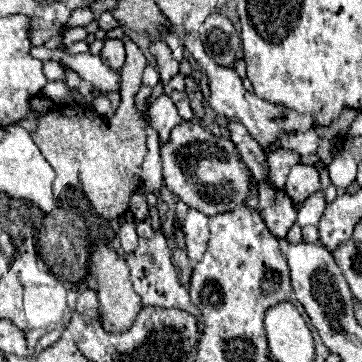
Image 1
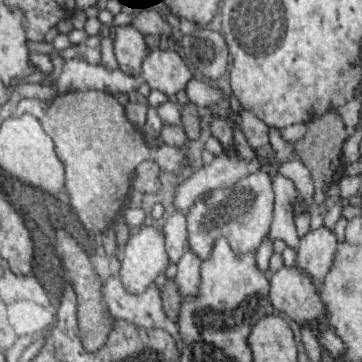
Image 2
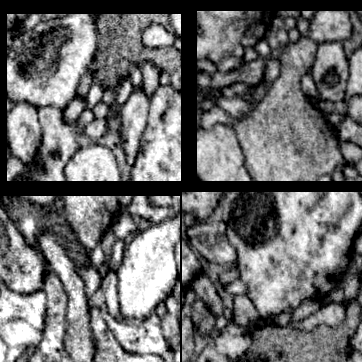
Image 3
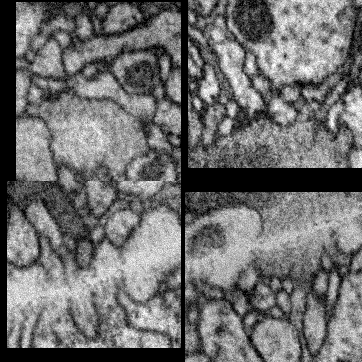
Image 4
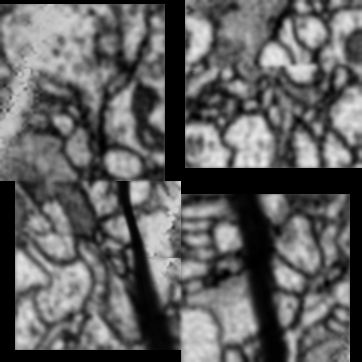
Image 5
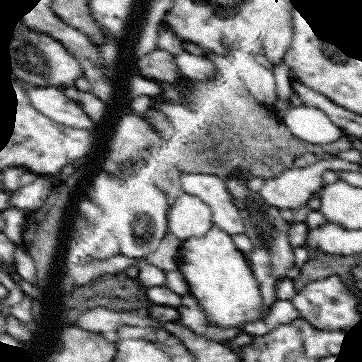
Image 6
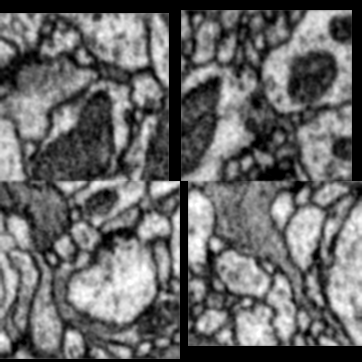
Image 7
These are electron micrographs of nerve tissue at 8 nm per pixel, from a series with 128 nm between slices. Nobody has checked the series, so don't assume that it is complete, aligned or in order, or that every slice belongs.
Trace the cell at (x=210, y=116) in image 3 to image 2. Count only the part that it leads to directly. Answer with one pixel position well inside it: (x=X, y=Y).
(x=37, y=108)

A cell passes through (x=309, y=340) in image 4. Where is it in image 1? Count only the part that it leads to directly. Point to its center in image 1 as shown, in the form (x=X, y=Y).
(x=336, y=226)

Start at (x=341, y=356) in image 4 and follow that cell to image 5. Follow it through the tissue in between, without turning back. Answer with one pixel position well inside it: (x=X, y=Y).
(x=358, y=114)

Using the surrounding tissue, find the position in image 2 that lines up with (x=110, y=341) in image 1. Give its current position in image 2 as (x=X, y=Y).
(x=98, y=355)

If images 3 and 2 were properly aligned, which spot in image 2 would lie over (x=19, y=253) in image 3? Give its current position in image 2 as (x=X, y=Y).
(x=21, y=239)

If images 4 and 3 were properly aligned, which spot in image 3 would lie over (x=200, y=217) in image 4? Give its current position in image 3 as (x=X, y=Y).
(x=28, y=36)

